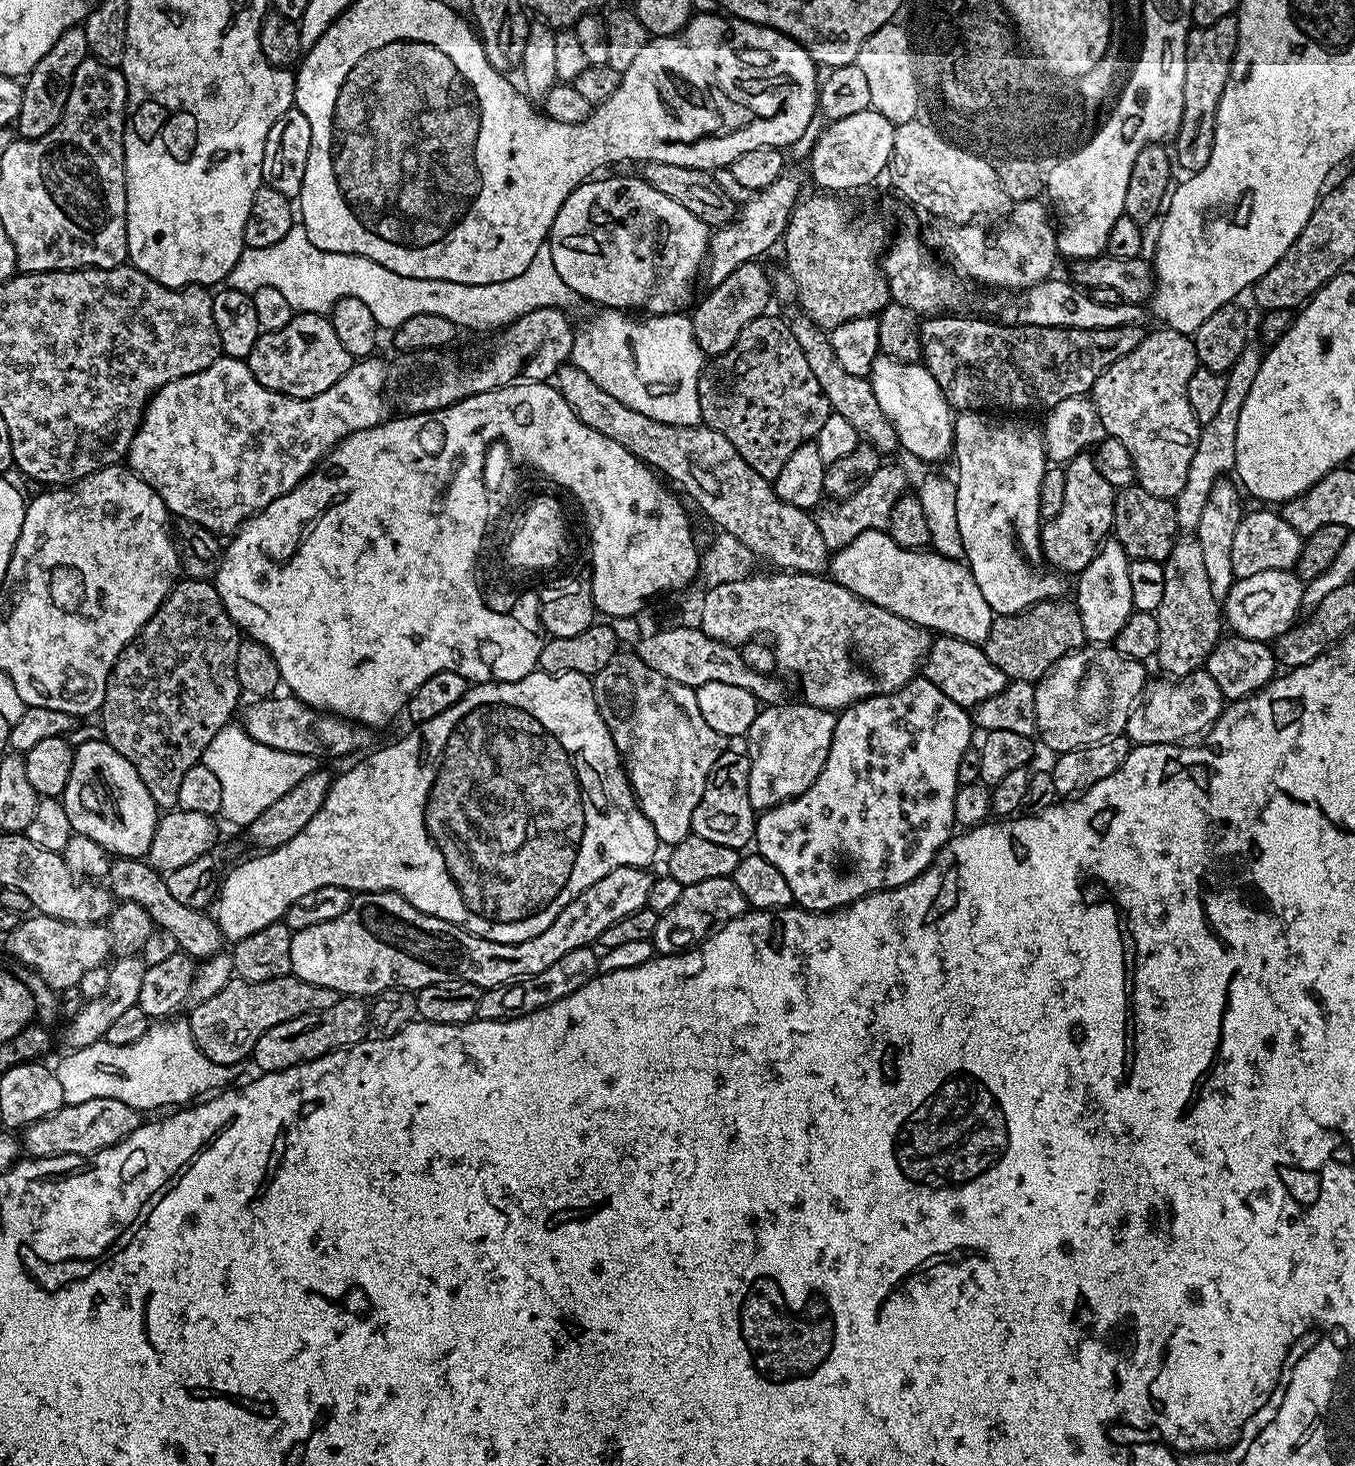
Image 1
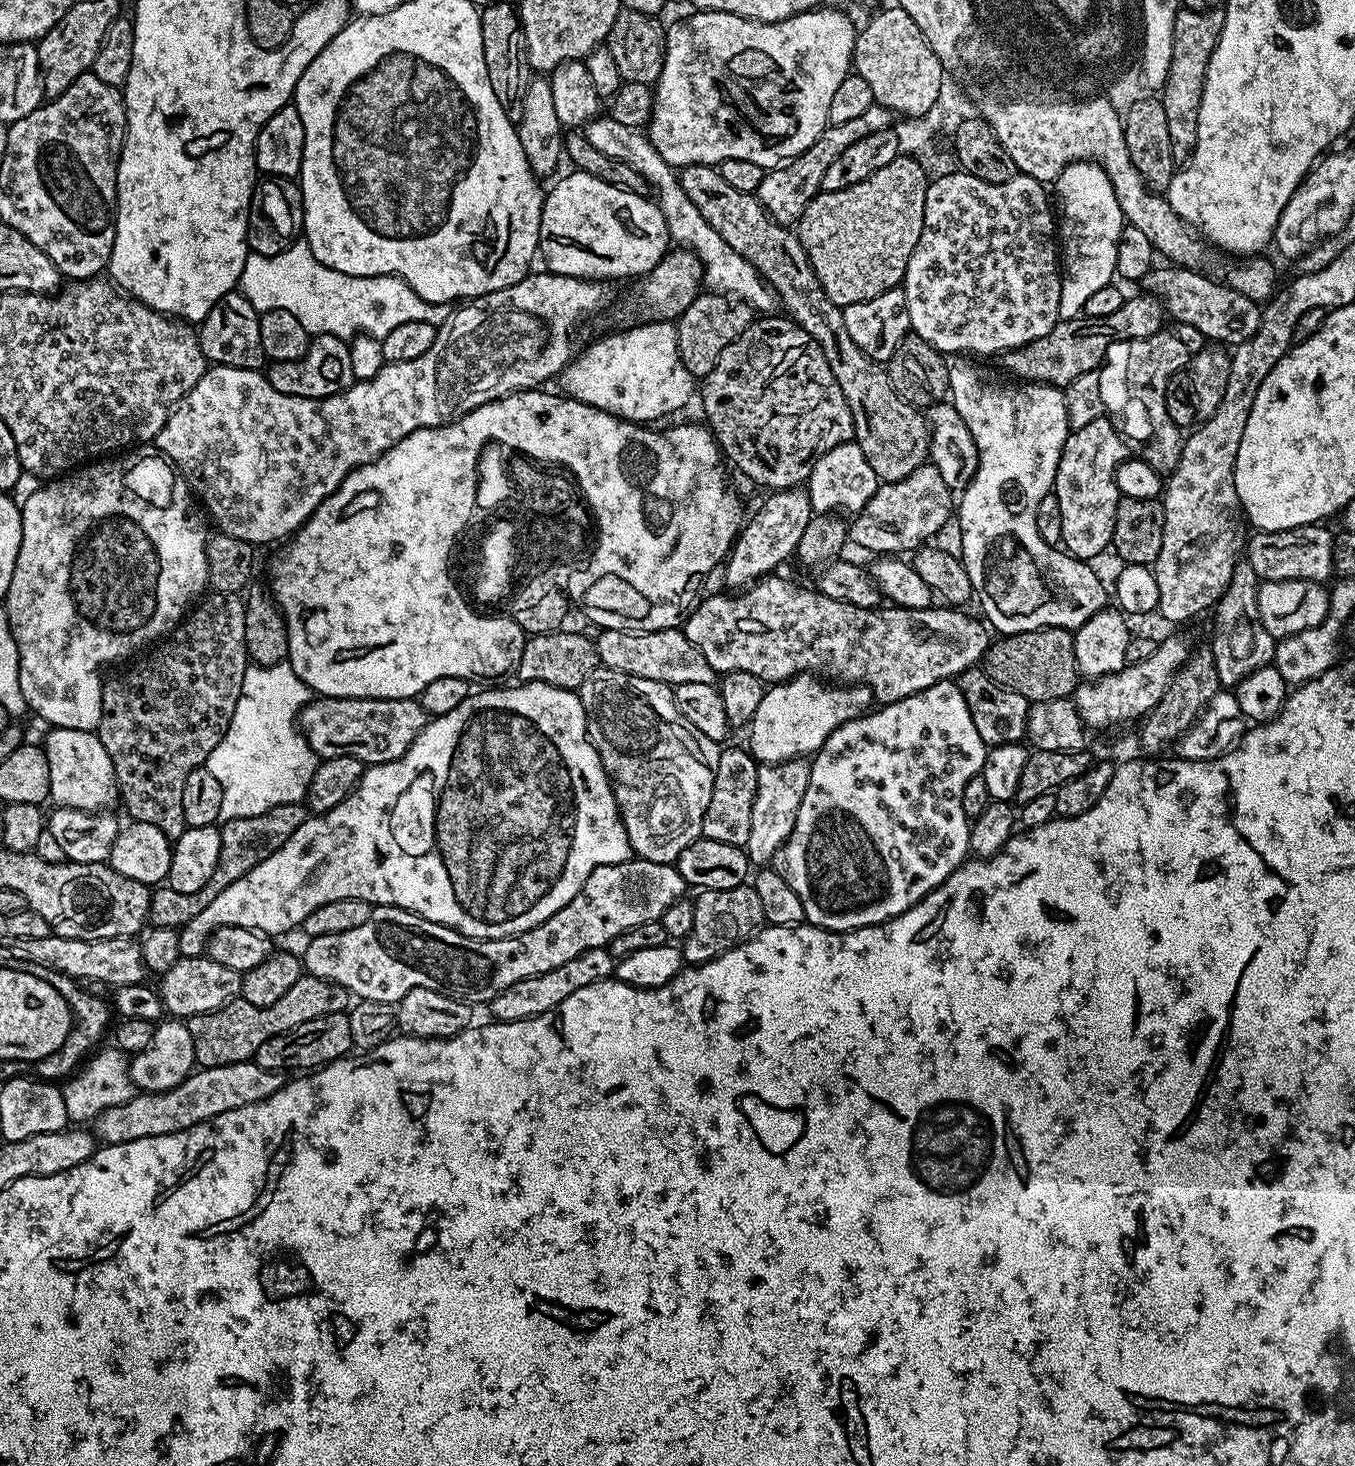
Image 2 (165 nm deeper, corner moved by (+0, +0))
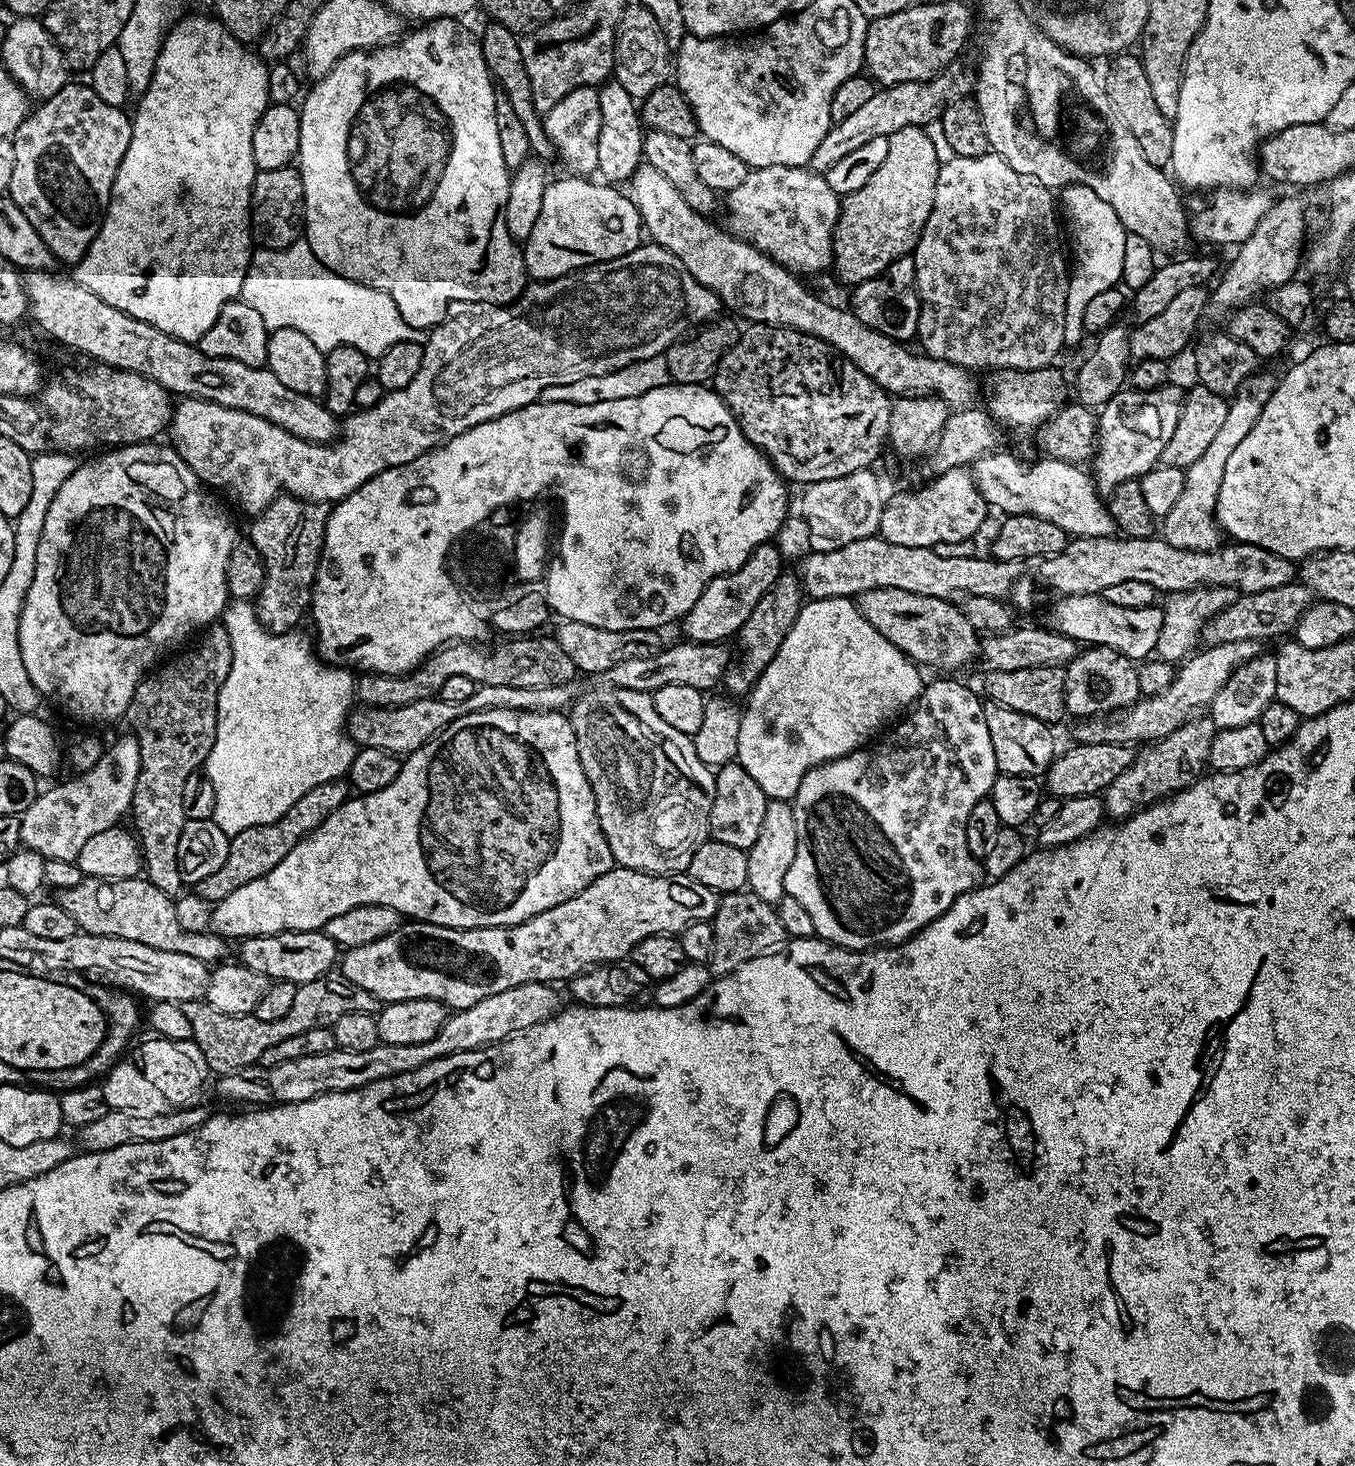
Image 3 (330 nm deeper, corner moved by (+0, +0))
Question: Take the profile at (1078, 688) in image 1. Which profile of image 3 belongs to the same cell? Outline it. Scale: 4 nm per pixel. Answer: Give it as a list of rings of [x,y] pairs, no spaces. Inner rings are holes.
[[[1293,582],[1286,586],[1274,586],[1274,590],[1261,592],[1245,592],[1237,595],[1230,606],[1223,608],[1219,614],[1204,625],[1202,640],[1205,645],[1222,644],[1224,642],[1240,642],[1254,640],[1265,642],[1275,636],[1284,636],[1293,631],[1300,615],[1314,603],[1312,592],[1305,584]]]

